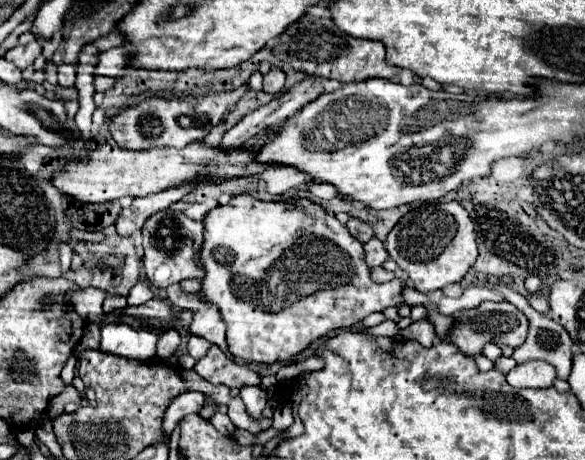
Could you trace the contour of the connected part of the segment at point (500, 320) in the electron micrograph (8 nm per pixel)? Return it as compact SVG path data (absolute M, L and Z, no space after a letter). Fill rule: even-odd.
M482 302L480 306L462 310L454 316L454 324L452 324L446 340L452 340L458 346L458 350L462 350L462 354L476 358L488 342L494 342L498 346L506 344L506 346L516 348L526 340L526 334L528 334L528 320L514 304L510 304L510 302Z

